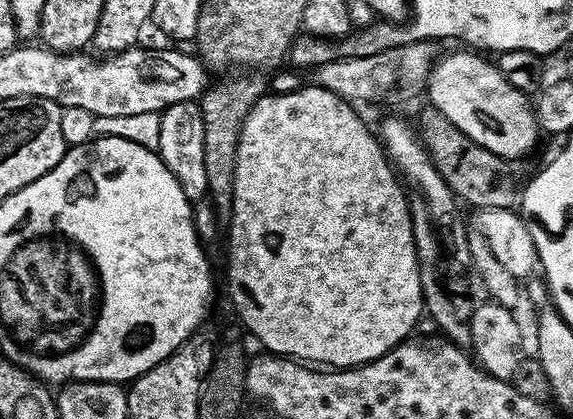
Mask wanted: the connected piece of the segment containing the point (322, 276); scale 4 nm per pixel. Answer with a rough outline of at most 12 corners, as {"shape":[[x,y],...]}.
{"shape":[[318,85],[237,145],[227,291],[357,367],[424,314],[408,196]]}

